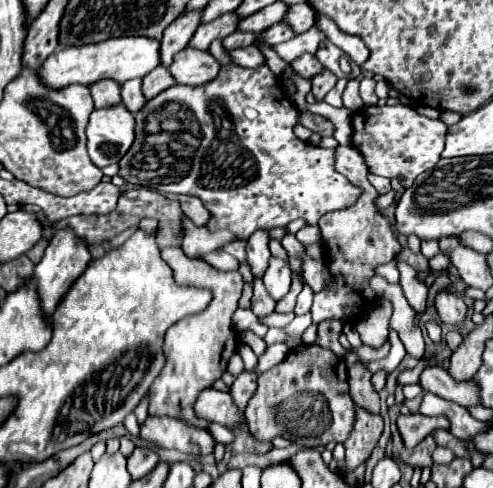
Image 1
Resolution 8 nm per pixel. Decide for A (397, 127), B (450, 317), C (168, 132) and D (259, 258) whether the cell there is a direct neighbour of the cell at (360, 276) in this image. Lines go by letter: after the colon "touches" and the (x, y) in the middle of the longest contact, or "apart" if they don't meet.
A: touches (363, 157)
B: apart
C: touches (349, 181)
D: apart

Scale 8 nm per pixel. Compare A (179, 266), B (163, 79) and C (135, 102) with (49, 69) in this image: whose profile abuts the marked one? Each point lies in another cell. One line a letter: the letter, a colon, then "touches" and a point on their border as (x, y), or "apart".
A: apart
B: touches (150, 71)
C: touches (131, 79)

